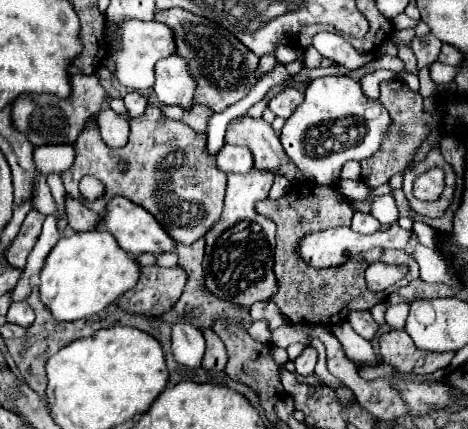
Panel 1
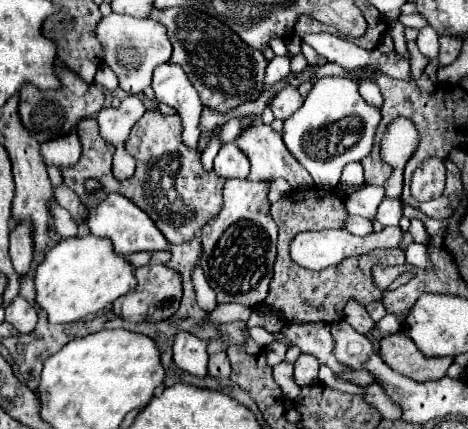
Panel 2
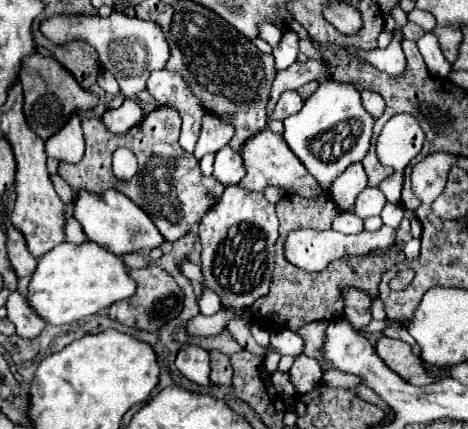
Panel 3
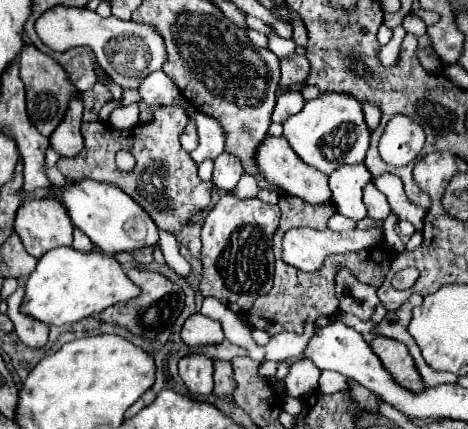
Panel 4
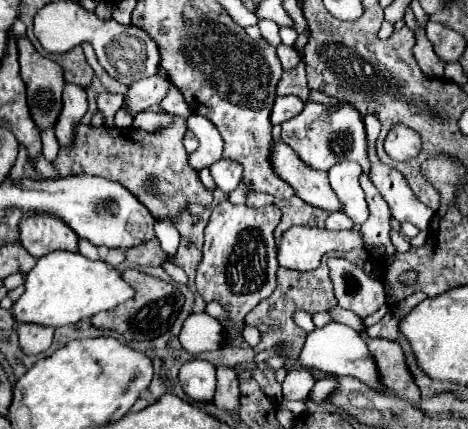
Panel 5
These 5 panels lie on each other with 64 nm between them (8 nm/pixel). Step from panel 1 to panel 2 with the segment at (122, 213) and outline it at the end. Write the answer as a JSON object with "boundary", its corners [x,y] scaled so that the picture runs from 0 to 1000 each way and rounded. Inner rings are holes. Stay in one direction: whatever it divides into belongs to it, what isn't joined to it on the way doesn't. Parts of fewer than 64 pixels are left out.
{"boundary":[[[235,452],[209,485],[188,490],[184,527],[197,545],[235,555],[248,587],[278,597],[286,587],[333,587],[333,583],[359,583],[363,564],[350,555],[350,545],[333,531],[333,522],[321,513],[321,503],[299,490],[286,471],[265,462],[261,452]]]}

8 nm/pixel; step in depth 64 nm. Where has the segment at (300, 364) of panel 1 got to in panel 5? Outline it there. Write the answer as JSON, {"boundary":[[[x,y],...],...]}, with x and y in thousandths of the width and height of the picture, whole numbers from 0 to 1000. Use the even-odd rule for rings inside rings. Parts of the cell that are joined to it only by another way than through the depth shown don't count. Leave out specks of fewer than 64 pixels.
{"boundary":[[[632,858],[615,867],[611,886],[603,890],[603,918],[615,932],[654,932],[671,895],[675,886],[658,858]]]}

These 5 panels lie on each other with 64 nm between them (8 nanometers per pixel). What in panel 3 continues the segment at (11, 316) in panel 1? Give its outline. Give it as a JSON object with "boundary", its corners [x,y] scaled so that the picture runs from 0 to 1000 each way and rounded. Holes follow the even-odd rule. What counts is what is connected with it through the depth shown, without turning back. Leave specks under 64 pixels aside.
{"boundary":[[[36,676],[26,681],[11,709],[13,739],[30,760],[34,779],[47,788],[73,788],[90,774],[94,746],[64,718],[56,692],[47,690]]]}

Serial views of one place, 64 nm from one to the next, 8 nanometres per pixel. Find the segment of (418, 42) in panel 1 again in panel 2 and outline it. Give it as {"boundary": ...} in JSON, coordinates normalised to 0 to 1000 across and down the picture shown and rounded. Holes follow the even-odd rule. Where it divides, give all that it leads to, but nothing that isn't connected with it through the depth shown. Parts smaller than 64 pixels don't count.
{"boundary":[[[876,98],[876,159],[880,159],[880,182],[885,186],[902,172],[902,163],[910,159],[910,149],[915,149],[915,131],[906,131],[893,117],[889,98]]]}

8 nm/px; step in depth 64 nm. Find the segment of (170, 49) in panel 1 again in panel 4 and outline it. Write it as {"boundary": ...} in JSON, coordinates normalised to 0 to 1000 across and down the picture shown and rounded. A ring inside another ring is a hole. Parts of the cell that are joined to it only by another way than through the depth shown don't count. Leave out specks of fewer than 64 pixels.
{"boundary":[[[120,14],[77,47],[77,75],[85,93],[120,121],[137,121],[158,107],[192,107],[209,135],[214,159],[265,210],[291,210],[308,177],[342,163],[355,145],[355,107],[329,61],[291,56],[282,47],[269,51],[248,37],[218,42],[188,19]]]}

